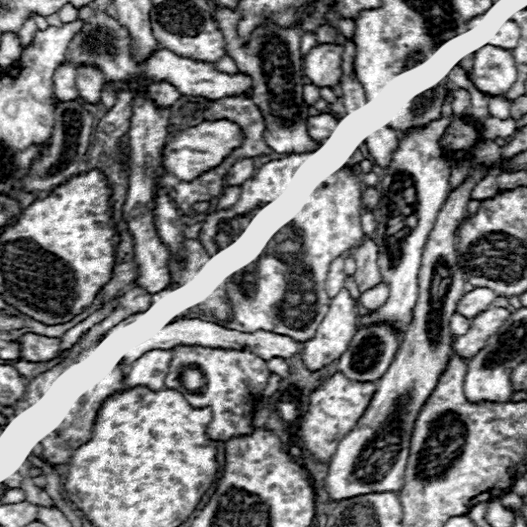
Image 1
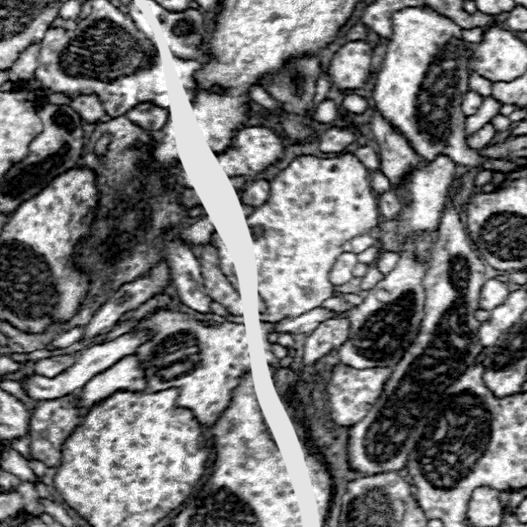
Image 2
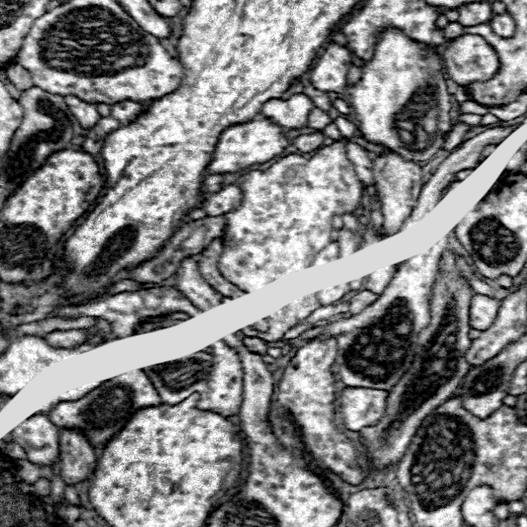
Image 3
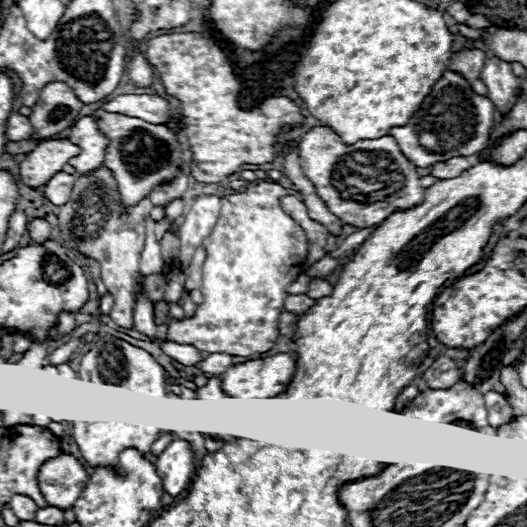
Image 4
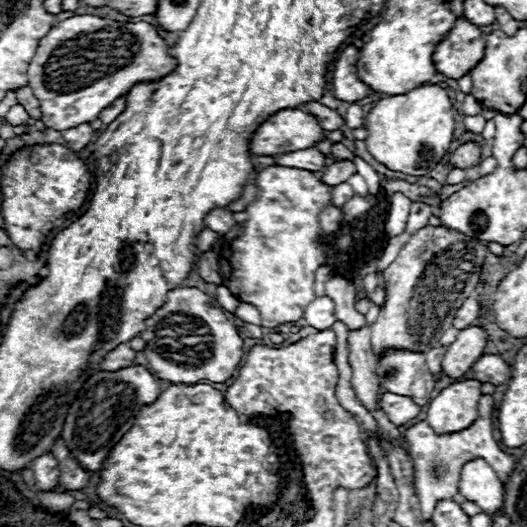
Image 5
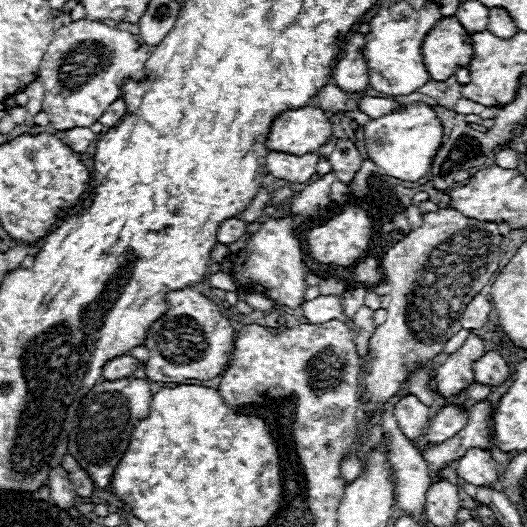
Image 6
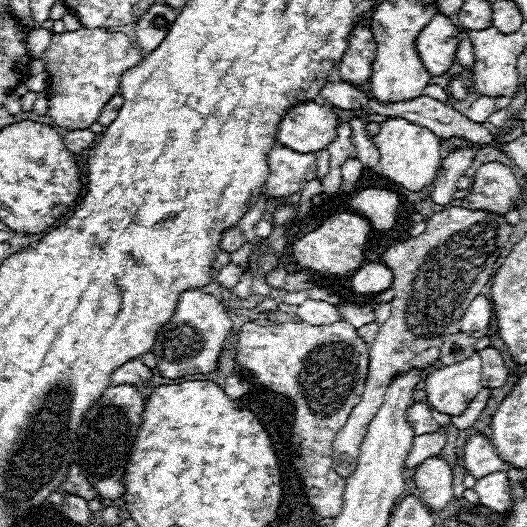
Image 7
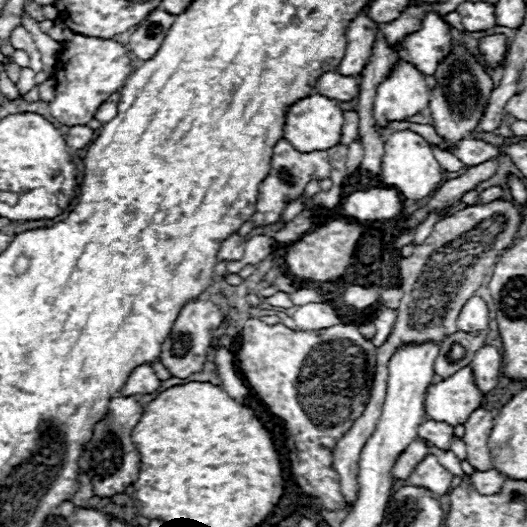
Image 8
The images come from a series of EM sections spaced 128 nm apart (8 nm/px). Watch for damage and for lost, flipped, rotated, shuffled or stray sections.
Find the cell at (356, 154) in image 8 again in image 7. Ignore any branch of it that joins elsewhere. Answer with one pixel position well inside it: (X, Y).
(352, 171)

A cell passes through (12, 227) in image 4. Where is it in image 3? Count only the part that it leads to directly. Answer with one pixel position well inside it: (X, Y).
(514, 316)

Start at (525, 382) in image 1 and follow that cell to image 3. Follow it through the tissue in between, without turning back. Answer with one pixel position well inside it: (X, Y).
(521, 384)

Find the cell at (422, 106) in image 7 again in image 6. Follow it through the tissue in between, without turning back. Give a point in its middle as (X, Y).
(374, 107)

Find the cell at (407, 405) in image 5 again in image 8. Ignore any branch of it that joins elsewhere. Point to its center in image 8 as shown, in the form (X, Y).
(439, 433)

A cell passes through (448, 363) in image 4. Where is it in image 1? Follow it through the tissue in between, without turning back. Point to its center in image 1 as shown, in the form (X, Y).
(90, 84)

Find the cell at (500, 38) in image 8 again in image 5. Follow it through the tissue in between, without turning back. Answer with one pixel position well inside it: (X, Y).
(501, 81)

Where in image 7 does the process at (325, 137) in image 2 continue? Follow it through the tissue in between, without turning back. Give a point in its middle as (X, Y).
(290, 172)

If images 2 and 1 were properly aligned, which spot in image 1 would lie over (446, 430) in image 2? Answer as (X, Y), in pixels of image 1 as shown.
(430, 444)

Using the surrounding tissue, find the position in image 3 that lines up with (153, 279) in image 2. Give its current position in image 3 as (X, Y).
(149, 266)

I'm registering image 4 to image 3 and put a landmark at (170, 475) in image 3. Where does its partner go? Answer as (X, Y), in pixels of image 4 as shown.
(380, 59)

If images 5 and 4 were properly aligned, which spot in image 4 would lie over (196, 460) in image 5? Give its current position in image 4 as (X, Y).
(353, 62)

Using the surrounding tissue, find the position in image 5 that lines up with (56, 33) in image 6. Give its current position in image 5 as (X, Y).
(50, 35)

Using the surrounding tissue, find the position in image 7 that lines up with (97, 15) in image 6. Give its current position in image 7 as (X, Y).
(97, 15)

